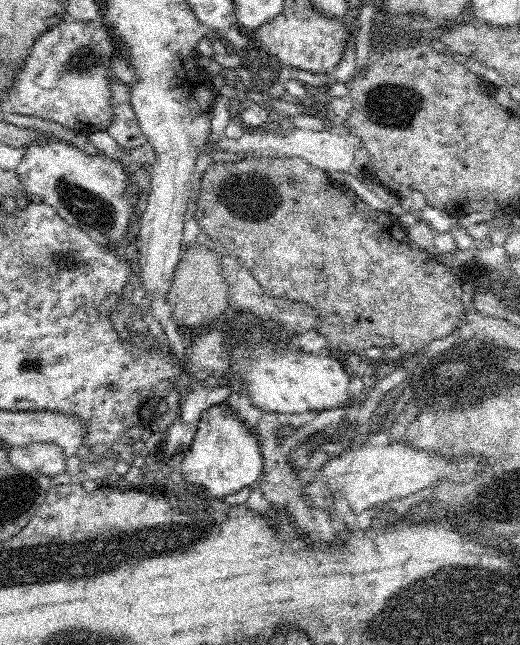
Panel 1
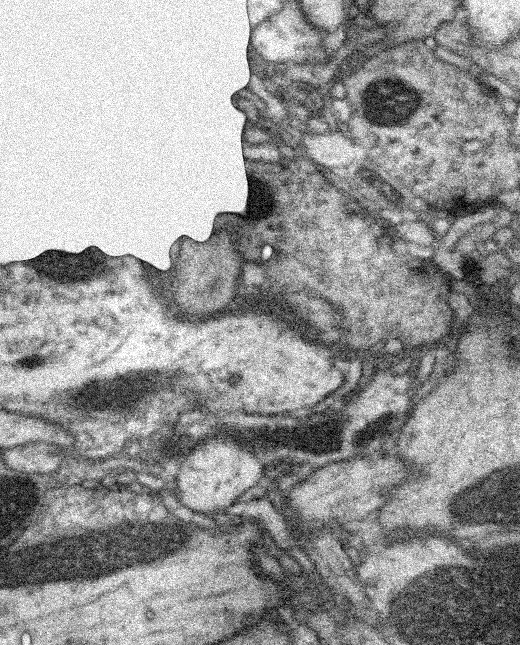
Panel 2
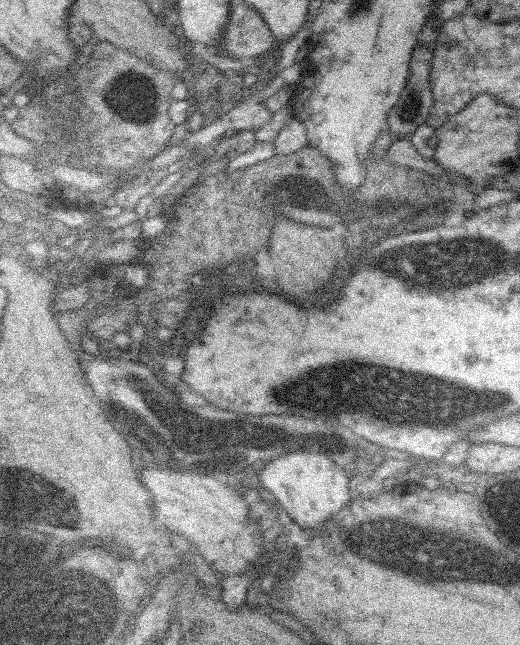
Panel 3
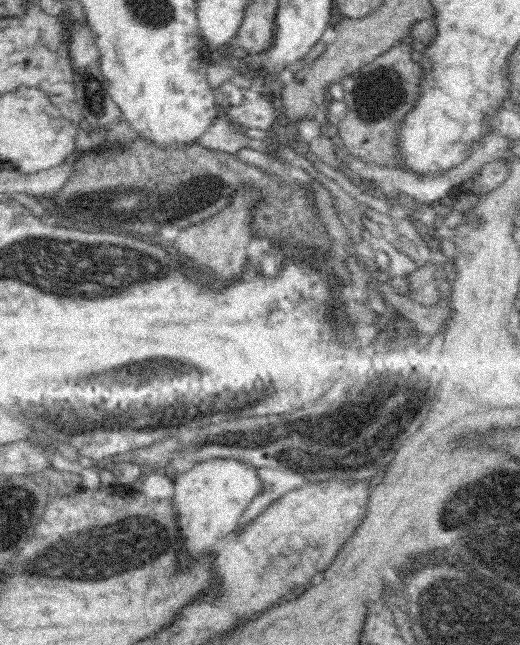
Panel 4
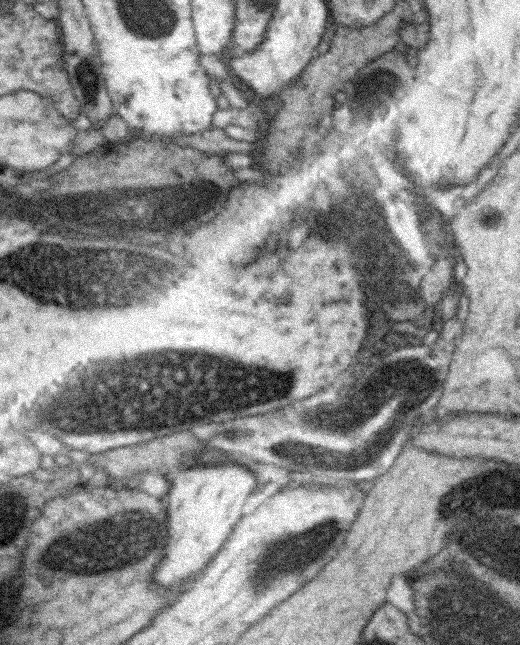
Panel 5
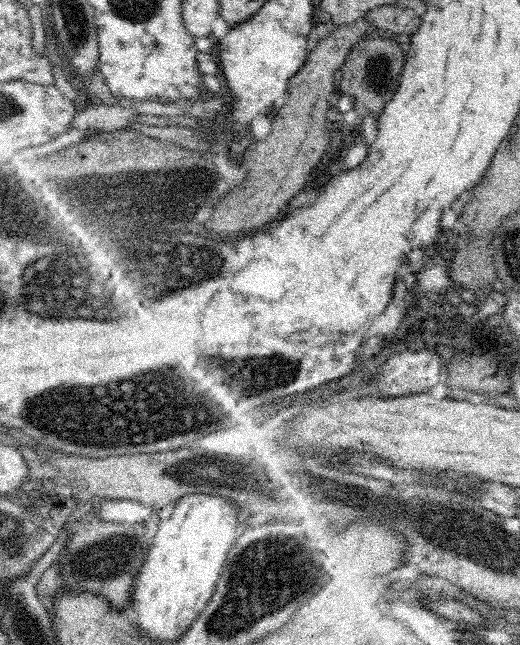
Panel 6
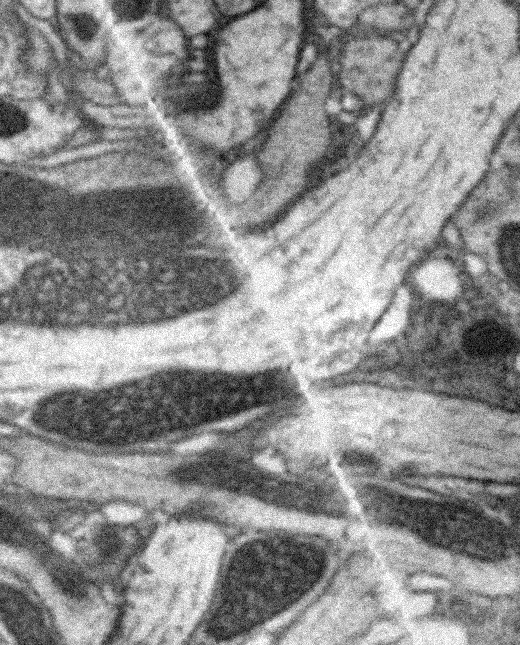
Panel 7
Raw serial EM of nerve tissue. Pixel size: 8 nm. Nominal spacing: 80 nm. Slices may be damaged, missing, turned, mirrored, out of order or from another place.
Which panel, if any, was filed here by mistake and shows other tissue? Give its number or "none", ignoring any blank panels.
none

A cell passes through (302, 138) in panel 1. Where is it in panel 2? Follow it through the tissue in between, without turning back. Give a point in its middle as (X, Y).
(331, 150)

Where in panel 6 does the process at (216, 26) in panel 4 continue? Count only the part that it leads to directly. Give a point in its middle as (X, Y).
(200, 7)

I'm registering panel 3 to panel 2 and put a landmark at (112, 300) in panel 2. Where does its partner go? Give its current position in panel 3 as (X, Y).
(407, 300)

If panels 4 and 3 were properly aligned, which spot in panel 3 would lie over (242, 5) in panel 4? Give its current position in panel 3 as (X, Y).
(270, 5)

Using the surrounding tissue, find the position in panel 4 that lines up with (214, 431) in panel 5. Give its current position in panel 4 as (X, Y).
(214, 436)

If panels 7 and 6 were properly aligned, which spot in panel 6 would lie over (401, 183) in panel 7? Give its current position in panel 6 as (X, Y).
(399, 184)

